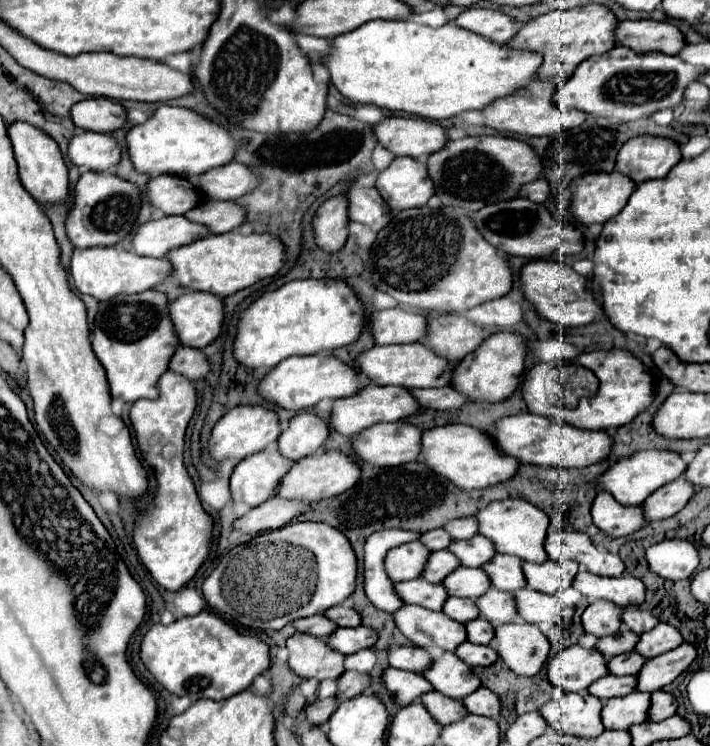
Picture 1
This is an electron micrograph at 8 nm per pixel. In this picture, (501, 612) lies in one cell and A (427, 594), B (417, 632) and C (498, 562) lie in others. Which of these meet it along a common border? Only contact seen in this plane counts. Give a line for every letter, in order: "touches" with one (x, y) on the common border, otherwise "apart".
A: apart
B: apart
C: touches (498, 588)

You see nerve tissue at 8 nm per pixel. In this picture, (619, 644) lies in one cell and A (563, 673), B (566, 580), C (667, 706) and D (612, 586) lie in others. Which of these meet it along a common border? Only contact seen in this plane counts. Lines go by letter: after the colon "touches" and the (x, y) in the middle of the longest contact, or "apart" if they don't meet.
A: touches (599, 654)
B: apart
C: apart
D: apart

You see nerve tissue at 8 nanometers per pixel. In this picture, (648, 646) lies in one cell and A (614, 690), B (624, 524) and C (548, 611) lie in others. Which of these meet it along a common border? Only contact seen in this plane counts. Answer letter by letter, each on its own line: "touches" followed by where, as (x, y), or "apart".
A: apart
B: apart
C: apart

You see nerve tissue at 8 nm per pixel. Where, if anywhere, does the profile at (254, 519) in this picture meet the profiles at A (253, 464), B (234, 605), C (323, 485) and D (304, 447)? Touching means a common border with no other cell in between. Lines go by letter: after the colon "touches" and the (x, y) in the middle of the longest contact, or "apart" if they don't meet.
A: touches (264, 502)
B: touches (277, 528)
C: touches (292, 500)
D: apart

